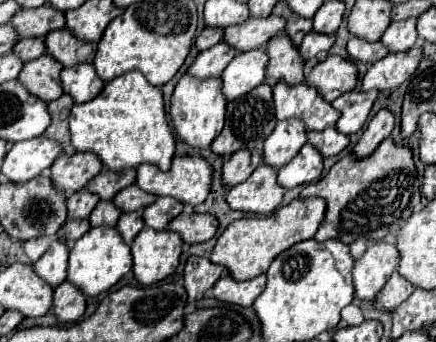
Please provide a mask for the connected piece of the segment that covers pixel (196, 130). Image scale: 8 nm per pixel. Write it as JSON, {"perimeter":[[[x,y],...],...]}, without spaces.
{"perimeter":[[[185,73],[173,91],[171,97],[171,121],[177,135],[191,147],[209,147],[211,141],[221,133],[225,121],[227,99],[221,91],[221,77],[197,79]]]}

